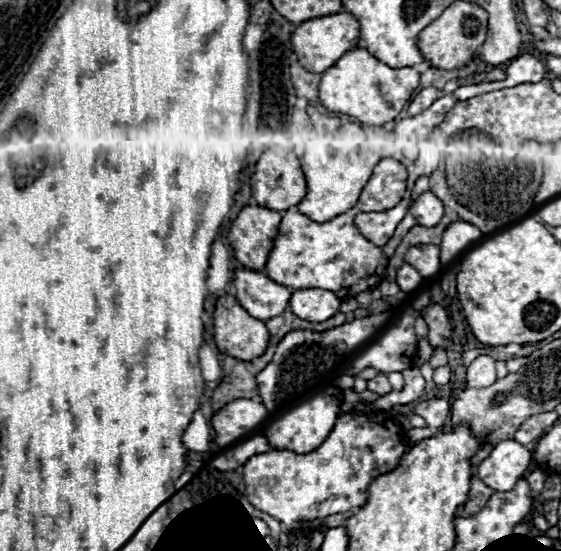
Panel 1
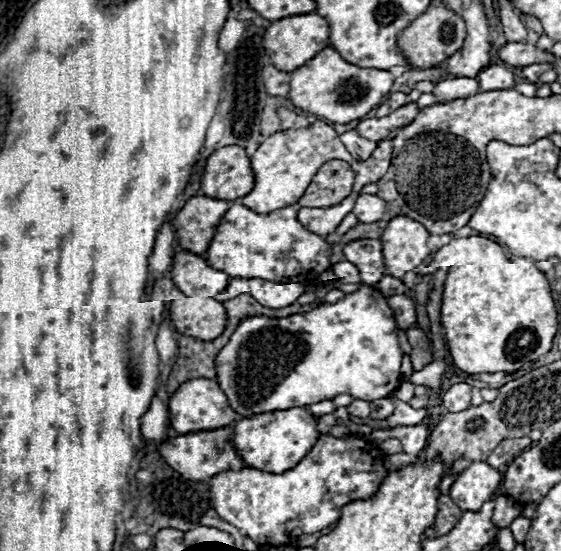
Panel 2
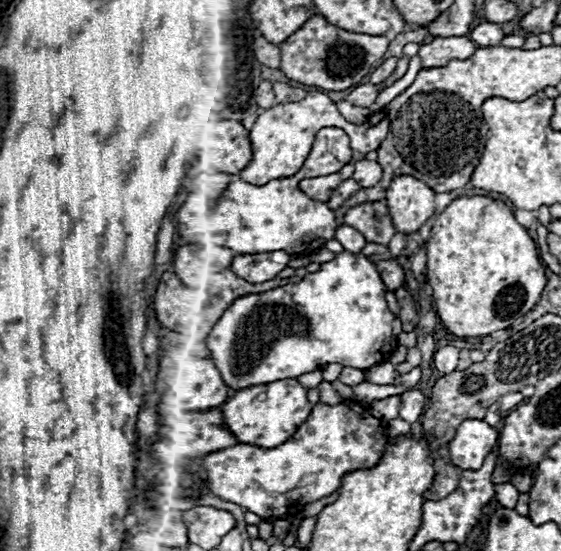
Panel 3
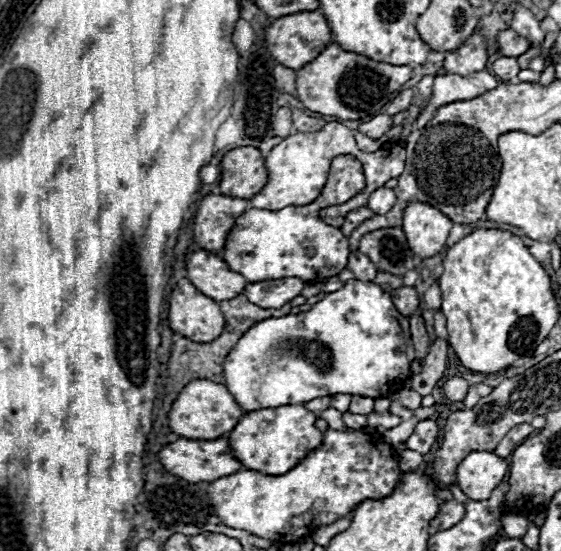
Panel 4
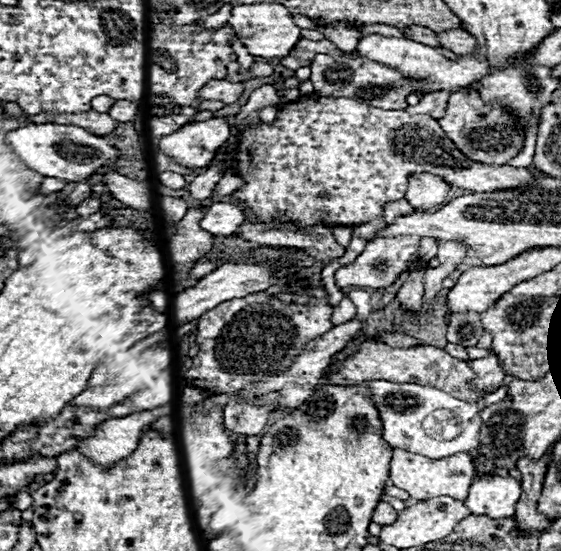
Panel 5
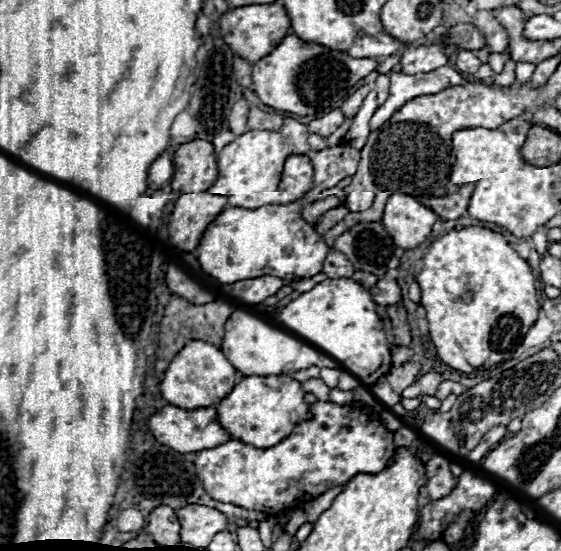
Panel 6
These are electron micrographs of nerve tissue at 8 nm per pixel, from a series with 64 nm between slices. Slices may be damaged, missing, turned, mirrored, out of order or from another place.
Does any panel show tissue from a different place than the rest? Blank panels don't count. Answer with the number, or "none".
5

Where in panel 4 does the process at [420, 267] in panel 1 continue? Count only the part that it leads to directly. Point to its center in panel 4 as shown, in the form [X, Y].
[389, 249]

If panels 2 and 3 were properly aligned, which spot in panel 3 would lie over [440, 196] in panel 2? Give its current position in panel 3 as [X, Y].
[440, 155]

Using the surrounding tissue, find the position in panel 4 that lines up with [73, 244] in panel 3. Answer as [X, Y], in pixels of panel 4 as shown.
[90, 250]

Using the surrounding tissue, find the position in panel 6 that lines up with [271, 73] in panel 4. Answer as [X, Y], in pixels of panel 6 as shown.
[230, 64]

